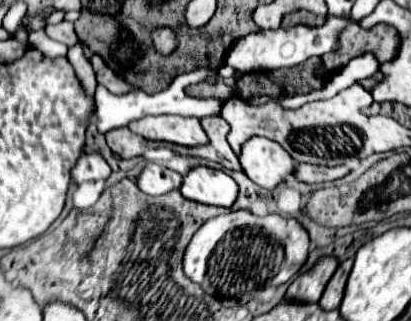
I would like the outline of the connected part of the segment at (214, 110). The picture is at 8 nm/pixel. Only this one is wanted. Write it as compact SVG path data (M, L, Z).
M184 74L176 76L168 90L153 95L147 94L143 90L135 89L132 94L116 96L116 94L112 94L110 90L106 90L102 84L96 86L96 118L98 118L98 130L100 130L102 134L106 134L106 132L110 132L110 130L114 130L114 128L128 126L131 121L148 115L180 114L180 116L204 118L204 116L220 114L220 108L222 108L222 102L216 102L214 98L200 100L200 98L188 96L188 94L184 92Z

